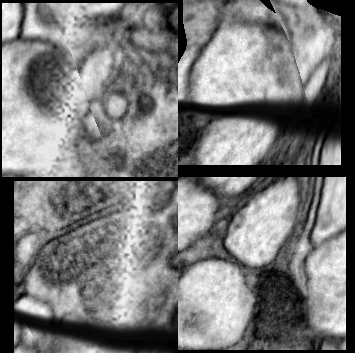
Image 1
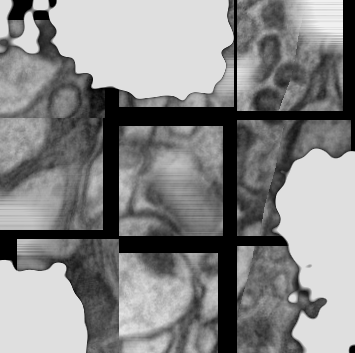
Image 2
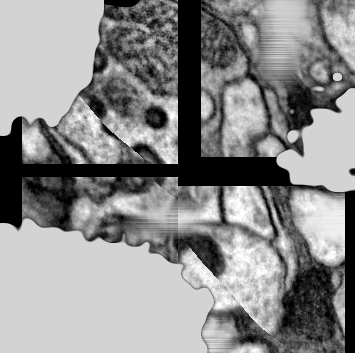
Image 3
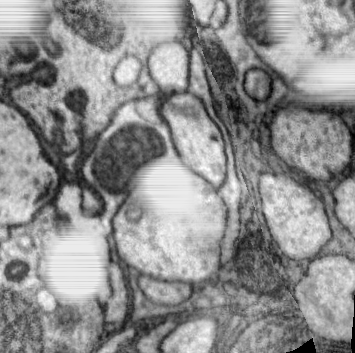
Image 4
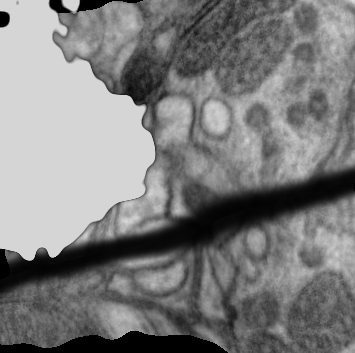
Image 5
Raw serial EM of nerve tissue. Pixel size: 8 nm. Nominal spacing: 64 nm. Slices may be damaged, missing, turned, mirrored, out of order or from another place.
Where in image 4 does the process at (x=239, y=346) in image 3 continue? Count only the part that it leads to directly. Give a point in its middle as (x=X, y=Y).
(x=194, y=339)

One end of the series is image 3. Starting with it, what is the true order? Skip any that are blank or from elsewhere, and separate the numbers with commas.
3, 1, 5, 2, 4

